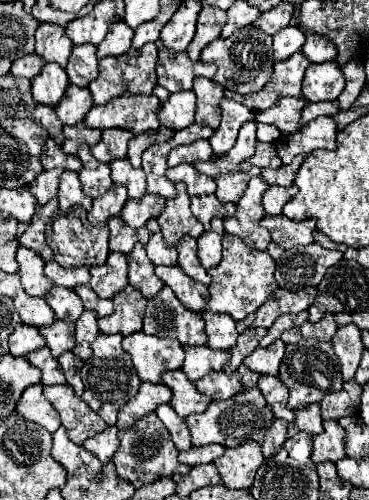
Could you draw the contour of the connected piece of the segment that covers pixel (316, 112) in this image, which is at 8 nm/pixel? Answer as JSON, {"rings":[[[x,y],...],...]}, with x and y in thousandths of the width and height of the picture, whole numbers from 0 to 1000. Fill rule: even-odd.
{"rings":[[[848,204],[848,208],[827,212],[821,224],[816,224],[816,256],[827,256],[832,244],[843,244],[864,232],[908,232],[913,220],[919,216],[913,216],[908,204]]]}

